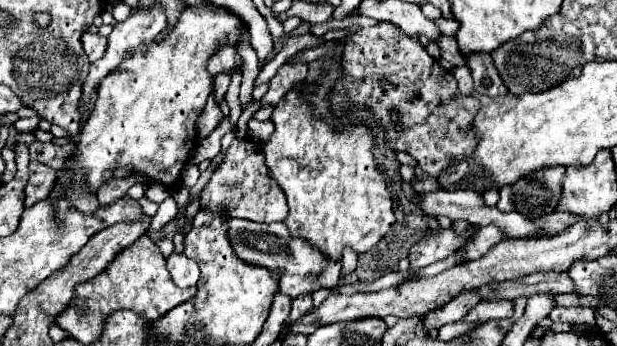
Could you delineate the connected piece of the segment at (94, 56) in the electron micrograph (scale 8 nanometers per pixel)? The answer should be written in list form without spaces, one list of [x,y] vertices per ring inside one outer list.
[[[86,31],[86,33],[82,35],[82,47],[84,47],[88,59],[94,63],[94,61],[98,61],[98,59],[104,55],[104,51],[106,51],[106,37],[94,35],[94,33],[88,33],[88,31]]]

